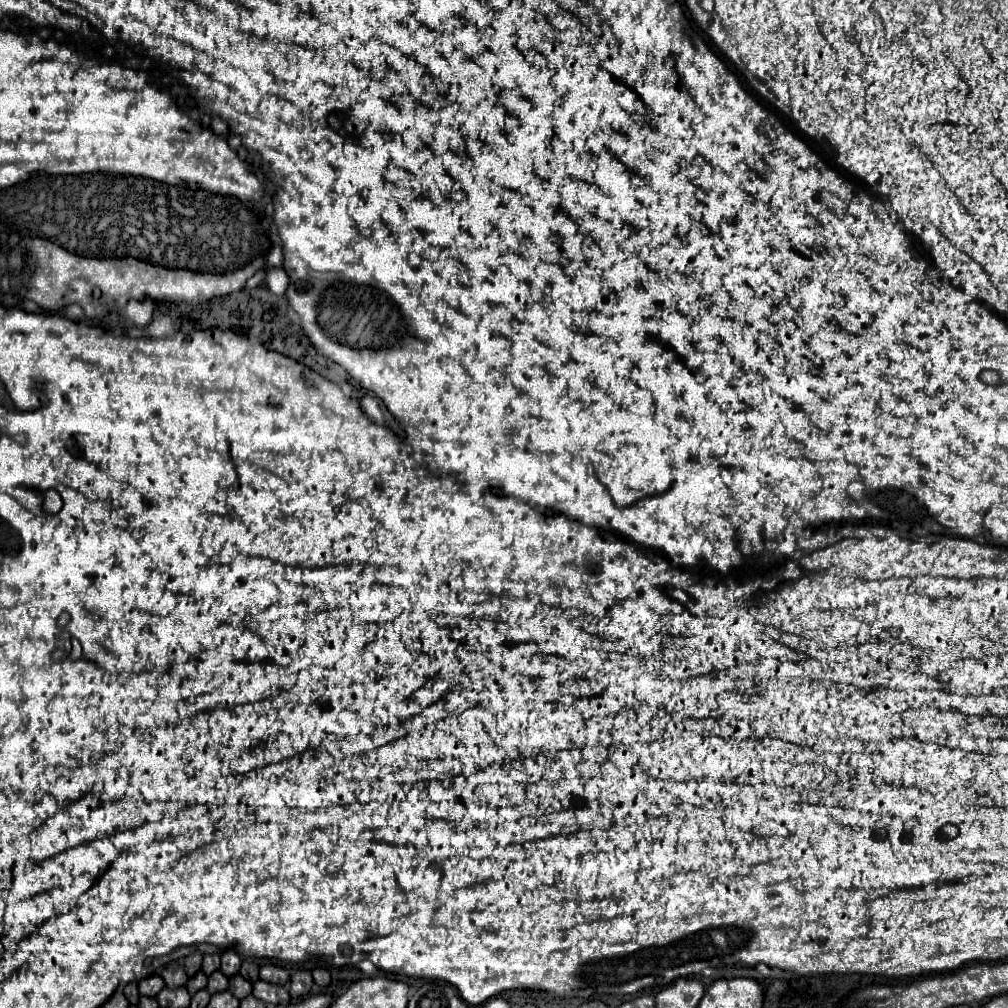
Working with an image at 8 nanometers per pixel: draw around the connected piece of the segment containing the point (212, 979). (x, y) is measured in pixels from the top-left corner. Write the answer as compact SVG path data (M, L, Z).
M213 972L211 976L209 976L209 984L207 984L207 988L211 990L211 994L215 994L215 992L219 992L219 990L227 990L227 986L229 986L229 980L227 980L227 976L223 974L223 972Z

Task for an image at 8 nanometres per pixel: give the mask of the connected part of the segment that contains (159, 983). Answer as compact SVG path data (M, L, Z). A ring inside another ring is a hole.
M151 974L139 982L139 992L145 996L155 996L163 988L163 978L159 974Z

